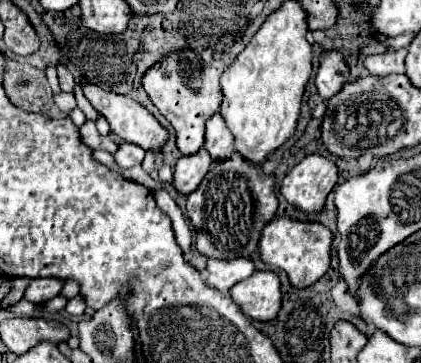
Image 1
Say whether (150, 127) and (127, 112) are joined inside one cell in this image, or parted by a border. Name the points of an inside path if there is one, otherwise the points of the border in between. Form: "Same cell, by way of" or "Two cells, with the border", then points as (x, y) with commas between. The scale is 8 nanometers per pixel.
Same cell, by way of (138, 115)

